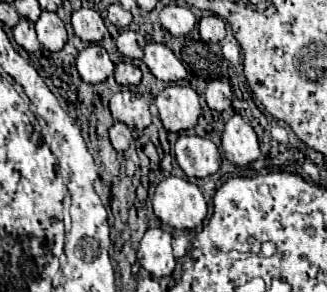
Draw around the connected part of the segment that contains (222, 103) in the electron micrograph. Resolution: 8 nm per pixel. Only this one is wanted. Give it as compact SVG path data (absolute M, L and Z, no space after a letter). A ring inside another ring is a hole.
M211 81L205 91L205 103L209 109L225 111L231 107L231 85L225 81Z

